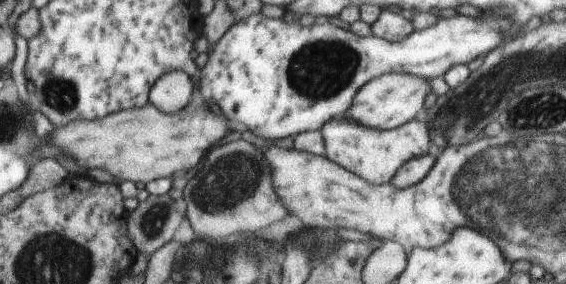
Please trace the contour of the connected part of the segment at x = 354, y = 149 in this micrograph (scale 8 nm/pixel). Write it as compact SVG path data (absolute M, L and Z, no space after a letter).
M339 116L327 121L320 132L325 148L324 156L351 173L361 176L371 185L389 184L404 163L432 153L433 148L428 123L417 119L390 130L380 130L365 127L353 118Z

